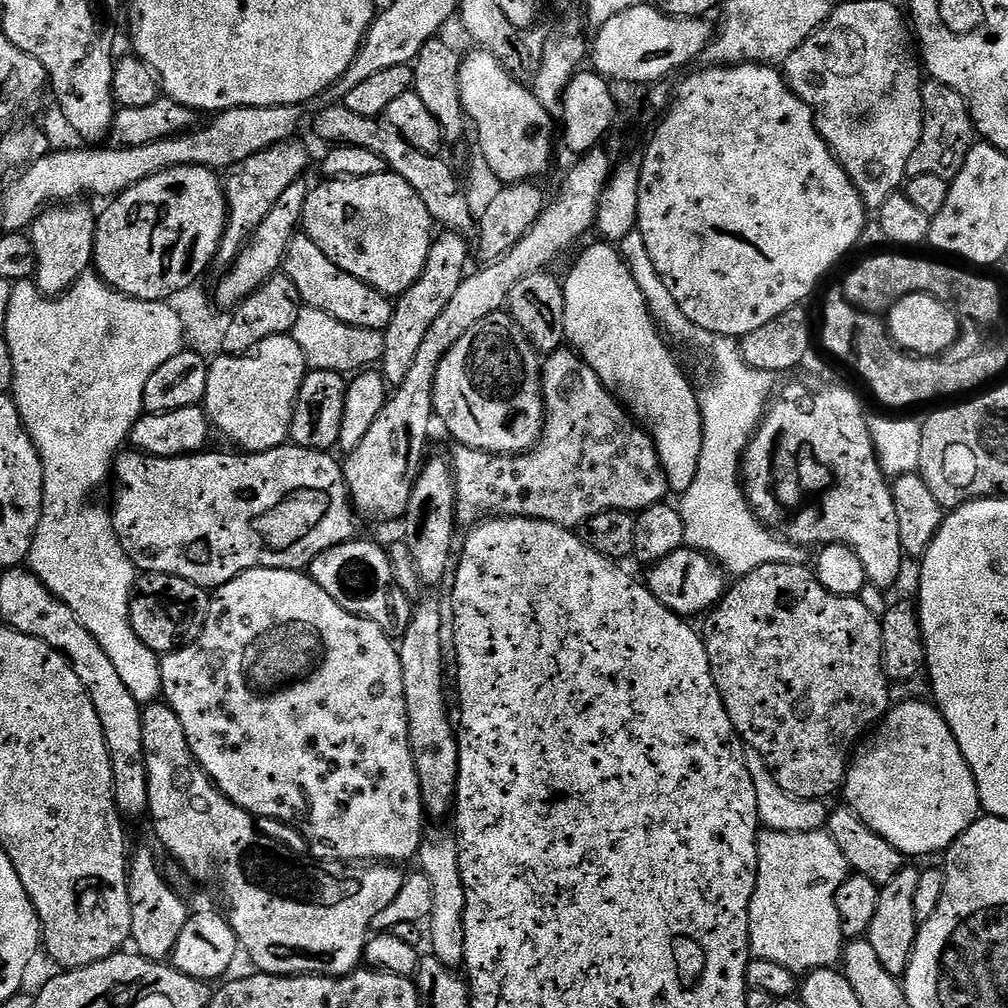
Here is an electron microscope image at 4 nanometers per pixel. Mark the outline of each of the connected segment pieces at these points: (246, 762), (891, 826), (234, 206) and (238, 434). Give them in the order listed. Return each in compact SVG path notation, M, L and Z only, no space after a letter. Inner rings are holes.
M251 568L249 572L244 572L238 578L226 582L221 588L215 589L208 605L206 626L199 638L190 646L180 648L177 652L169 652L161 659L160 669L162 670L162 686L164 687L162 696L174 710L174 714L178 714L178 719L182 722L182 730L186 734L186 742L190 742L190 750L194 754L196 761L203 766L205 774L211 778L212 783L219 788L223 796L230 798L242 810L249 812L252 817L261 818L260 816L265 816L268 820L281 820L284 824L293 824L316 847L315 855L326 860L335 860L337 862L400 862L396 860L408 860L411 856L413 859L419 853L420 841L426 835L426 827L424 828L426 813L424 804L420 800L420 783L418 782L418 774L414 766L414 758L410 754L406 698L402 690L402 662L400 661L397 645L393 641L391 644L388 640L391 640L389 633L383 632L374 622L364 620L361 616L350 614L345 608L338 606L338 602L334 602L334 598L330 598L330 594L326 594L326 590L322 590L322 586L318 586L313 582L311 575L305 574L300 570L291 572L281 568Z
M908 700L897 708L896 705L889 707L875 731L855 749L842 789L842 796L848 799L845 800L847 807L854 809L865 826L886 838L890 846L908 858L928 856L931 852L943 853L951 849L952 843L982 812L976 779L946 718L935 703L927 703Z
M293 138L278 142L227 169L223 185L224 197L228 200L228 224L224 227L224 237L216 251L217 265L231 266L235 262L244 245L255 236L262 218L274 210L274 202L286 194L286 189L295 180L305 175L307 168L308 148L300 138Z
M289 334L266 338L247 356L217 356L208 366L202 405L213 429L248 454L285 447L292 434L296 399L310 371L302 347Z

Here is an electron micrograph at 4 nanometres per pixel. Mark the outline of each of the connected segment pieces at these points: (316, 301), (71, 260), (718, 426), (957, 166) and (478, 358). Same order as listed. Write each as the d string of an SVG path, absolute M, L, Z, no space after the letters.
M303 234L293 236L288 244L288 252L284 255L282 270L290 278L290 282L298 286L298 294L305 305L325 311L338 322L352 328L381 333L387 328L392 317L393 301L377 288L346 274L334 262L330 262L330 258L326 258L326 254L318 250L310 237Z
M64 202L49 207L36 217L30 235L36 251L36 274L34 283L46 296L62 296L72 283L93 267L94 242L98 216L84 202Z
M640 231L626 234L626 238L619 241L618 251L627 262L634 282L638 282L638 290L642 290L646 298L652 319L669 337L677 336L682 343L701 348L712 359L712 368L716 371L712 381L698 392L702 414L702 458L698 458L698 474L694 474L690 490L683 492L678 501L685 545L711 556L732 578L745 576L767 564L807 565L809 549L802 544L792 544L767 528L748 505L742 483L744 452L768 411L777 377L747 364L737 337L702 330L702 326L682 314L678 302L674 302L674 294L666 290L666 282L662 282L658 270L654 270L650 250L646 250Z
M929 79L922 94L924 103L924 133L920 136L914 154L910 154L908 176L918 174L938 174L951 181L953 176L962 170L962 162L966 162L966 154L970 154L972 145L977 143L976 130L972 126L972 115L968 103L950 86Z
M504 310L490 314L490 318L482 318L474 326L470 326L470 330L466 330L466 334L462 334L462 338L458 338L458 342L454 342L454 346L446 354L446 358L442 358L442 362L438 366L438 374L434 378L432 407L435 419L439 423L440 420L444 423L445 430L456 439L455 443L457 445L466 448L477 448L483 452L498 452L505 456L518 456L521 452L528 452L536 446L544 432L544 374L542 371L542 356L532 345L530 338L526 338L526 334L522 334L522 326L518 326L518 322L514 322L511 314Z

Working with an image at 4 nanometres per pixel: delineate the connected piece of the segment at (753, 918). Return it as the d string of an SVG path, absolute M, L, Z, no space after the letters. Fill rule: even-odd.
M764 830L756 837L758 870L752 901L748 907L748 943L755 959L778 962L791 972L807 974L818 968L839 965L846 947L842 922L838 918L836 895L850 869L838 842L827 830L814 832L773 832Z

